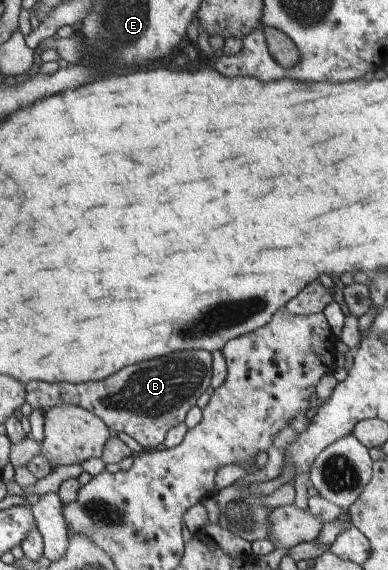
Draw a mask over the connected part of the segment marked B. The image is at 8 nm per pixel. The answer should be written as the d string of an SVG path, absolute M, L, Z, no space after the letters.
M175 351L122 368L100 381L73 384L31 381L25 384L26 401L43 414L61 405L83 407L95 413L111 430L131 436L144 450L155 450L163 444L167 430L185 420L189 409L213 383L213 358L213 353L207 351Z

